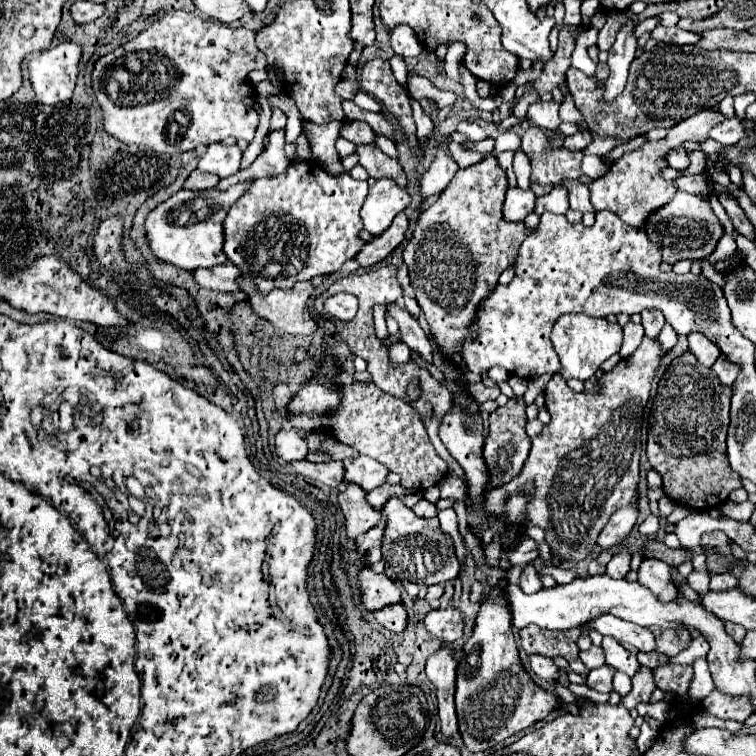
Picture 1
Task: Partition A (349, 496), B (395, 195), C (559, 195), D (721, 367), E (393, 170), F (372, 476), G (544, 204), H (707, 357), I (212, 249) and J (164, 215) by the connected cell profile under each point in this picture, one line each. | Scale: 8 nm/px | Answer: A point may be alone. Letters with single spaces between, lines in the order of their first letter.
A
B
C G
D
E
F
H
I J

